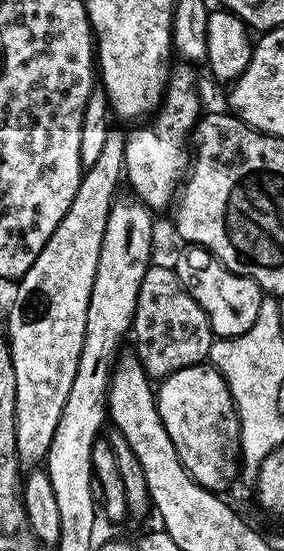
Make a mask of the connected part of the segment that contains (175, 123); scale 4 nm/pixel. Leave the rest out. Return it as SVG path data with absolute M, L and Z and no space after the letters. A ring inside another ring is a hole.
M189 65L173 67L165 85L160 107L148 121L142 122L125 140L124 178L150 211L170 210L183 180L191 166L191 136L203 114L201 99L197 96L197 79ZM150 122L150 123L149 123ZM142 126L142 127L141 127Z

